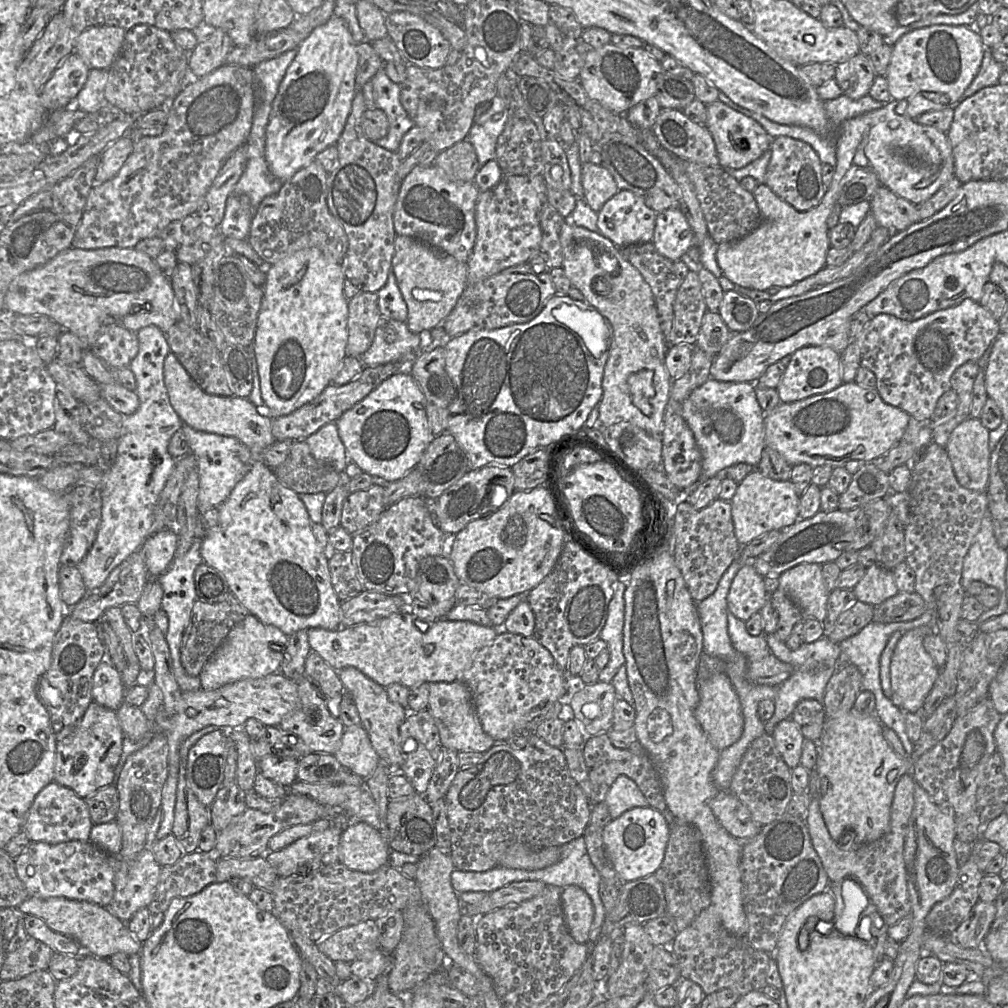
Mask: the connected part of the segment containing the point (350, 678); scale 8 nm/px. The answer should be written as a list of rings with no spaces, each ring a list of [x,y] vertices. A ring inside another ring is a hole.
[[[345,667],[337,672],[340,681],[352,697],[361,719],[361,725],[366,729],[380,761],[385,762],[393,772],[400,772],[399,729],[410,711],[400,704],[390,701],[386,689],[358,669]]]

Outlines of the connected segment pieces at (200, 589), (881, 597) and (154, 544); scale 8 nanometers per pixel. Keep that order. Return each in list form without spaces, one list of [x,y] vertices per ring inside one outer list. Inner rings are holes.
[[[203,562],[196,568],[194,583],[197,600],[205,603],[223,601],[230,593],[223,574]]]
[[[879,564],[866,569],[866,573],[853,589],[856,599],[877,606],[898,594],[893,571]]]
[[[161,530],[145,540],[141,549],[150,578],[158,578],[171,564],[178,545],[174,530]]]

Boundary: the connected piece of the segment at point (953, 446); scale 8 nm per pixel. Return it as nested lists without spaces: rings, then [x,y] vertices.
[[[968,418],[951,433],[946,451],[959,484],[969,490],[986,492],[989,482],[989,430],[980,419]]]

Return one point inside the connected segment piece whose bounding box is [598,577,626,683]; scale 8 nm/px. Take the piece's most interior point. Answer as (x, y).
(612, 633)

